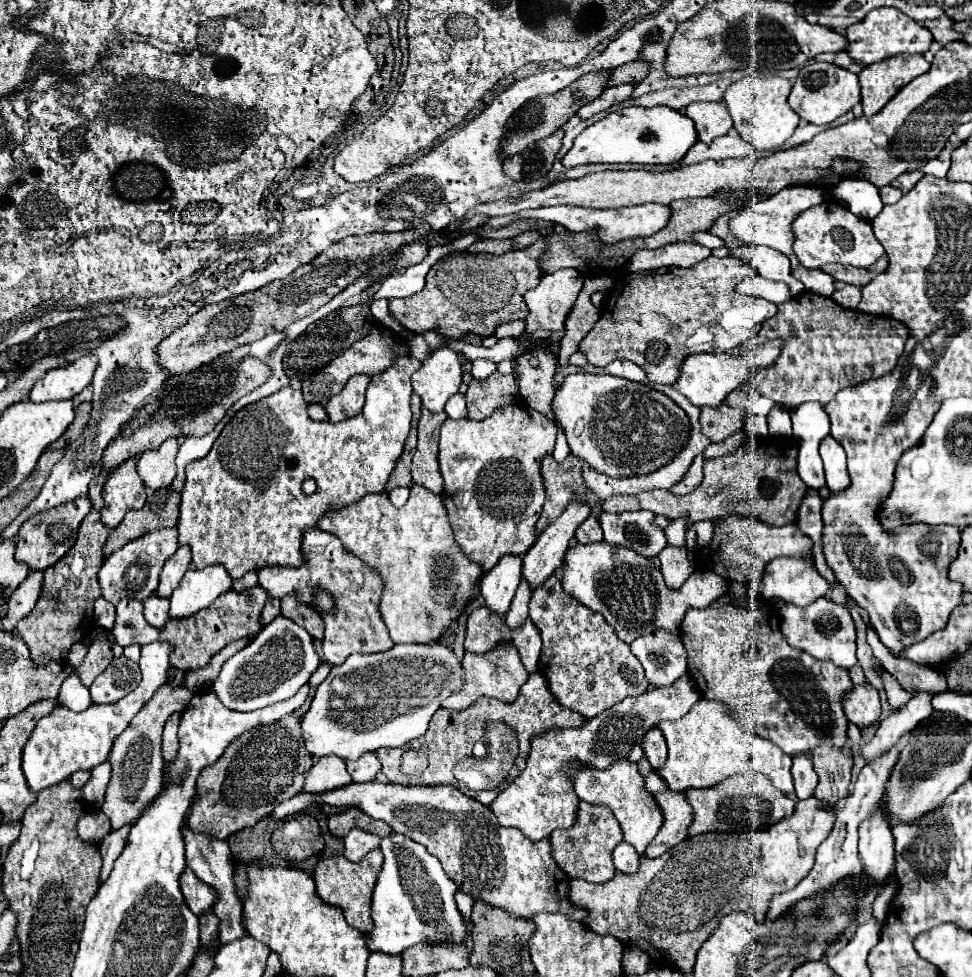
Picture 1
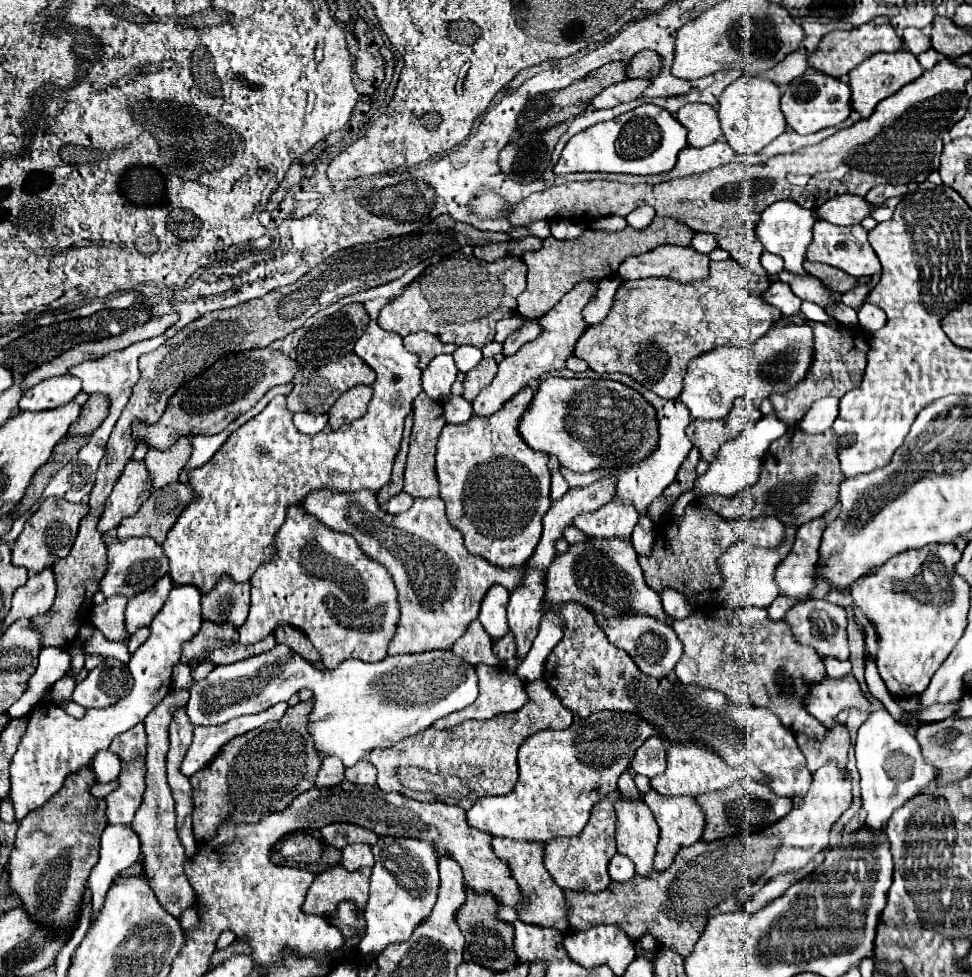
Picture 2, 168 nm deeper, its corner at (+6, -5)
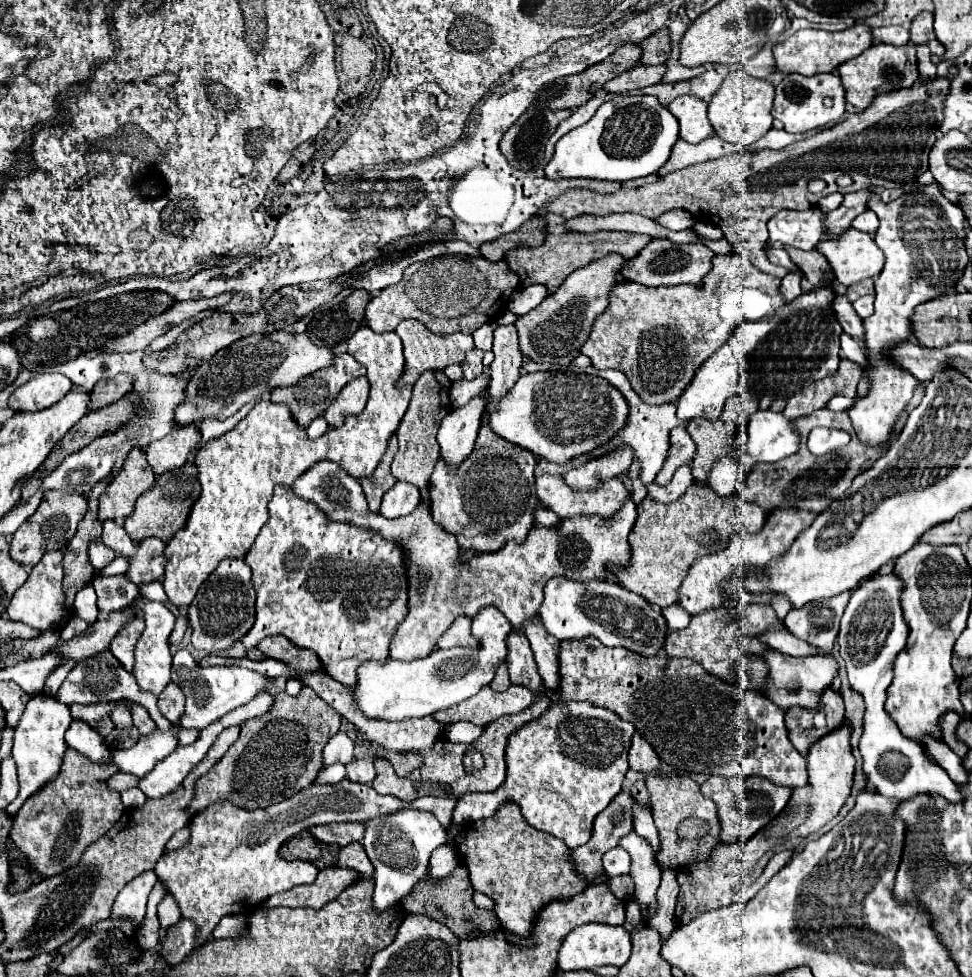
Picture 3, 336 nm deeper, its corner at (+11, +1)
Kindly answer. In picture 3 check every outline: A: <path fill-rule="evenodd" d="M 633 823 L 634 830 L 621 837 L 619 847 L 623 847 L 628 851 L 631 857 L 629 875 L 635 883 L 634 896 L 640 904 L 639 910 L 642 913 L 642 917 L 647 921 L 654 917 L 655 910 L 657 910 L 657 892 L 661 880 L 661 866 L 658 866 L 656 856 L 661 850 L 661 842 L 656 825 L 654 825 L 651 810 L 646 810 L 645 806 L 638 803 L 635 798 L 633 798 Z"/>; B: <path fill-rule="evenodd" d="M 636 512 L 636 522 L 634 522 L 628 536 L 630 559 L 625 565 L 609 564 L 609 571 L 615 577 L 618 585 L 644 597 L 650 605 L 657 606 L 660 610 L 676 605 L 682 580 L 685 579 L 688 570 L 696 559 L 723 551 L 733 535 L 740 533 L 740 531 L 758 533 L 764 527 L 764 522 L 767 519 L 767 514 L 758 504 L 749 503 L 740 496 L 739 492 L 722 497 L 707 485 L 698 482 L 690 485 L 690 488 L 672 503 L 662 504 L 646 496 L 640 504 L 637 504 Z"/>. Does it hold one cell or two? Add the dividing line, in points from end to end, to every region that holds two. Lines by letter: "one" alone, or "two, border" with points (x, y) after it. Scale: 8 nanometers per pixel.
A: two, border (633, 831), (647, 842), (655, 857)
B: one

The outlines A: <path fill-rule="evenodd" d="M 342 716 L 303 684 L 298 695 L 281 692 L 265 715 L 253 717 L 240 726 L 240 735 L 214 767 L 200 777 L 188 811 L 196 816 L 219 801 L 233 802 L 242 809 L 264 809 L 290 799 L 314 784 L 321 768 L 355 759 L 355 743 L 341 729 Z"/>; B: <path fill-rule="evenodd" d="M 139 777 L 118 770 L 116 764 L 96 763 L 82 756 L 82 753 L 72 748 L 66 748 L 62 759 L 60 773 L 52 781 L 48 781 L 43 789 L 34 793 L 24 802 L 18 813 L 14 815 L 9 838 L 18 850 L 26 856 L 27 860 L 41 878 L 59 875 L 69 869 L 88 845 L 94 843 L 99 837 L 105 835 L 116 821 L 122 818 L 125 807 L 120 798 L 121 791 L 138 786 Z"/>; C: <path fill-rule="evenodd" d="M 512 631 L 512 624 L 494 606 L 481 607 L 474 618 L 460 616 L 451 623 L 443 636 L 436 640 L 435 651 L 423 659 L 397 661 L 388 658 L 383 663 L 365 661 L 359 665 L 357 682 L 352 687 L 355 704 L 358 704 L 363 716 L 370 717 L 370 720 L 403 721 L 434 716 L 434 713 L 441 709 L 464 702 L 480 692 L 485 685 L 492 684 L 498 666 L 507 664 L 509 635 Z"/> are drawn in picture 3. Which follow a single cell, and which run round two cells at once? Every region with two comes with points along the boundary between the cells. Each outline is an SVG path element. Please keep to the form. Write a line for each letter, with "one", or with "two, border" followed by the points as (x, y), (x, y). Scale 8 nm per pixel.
A: two, border (341, 729), (323, 746), (322, 765), (324, 767)
B: two, border (119, 771), (106, 782), (110, 788), (119, 792)
C: two, border (471, 618), (469, 629), (476, 642), (474, 646), (456, 645), (435, 649)

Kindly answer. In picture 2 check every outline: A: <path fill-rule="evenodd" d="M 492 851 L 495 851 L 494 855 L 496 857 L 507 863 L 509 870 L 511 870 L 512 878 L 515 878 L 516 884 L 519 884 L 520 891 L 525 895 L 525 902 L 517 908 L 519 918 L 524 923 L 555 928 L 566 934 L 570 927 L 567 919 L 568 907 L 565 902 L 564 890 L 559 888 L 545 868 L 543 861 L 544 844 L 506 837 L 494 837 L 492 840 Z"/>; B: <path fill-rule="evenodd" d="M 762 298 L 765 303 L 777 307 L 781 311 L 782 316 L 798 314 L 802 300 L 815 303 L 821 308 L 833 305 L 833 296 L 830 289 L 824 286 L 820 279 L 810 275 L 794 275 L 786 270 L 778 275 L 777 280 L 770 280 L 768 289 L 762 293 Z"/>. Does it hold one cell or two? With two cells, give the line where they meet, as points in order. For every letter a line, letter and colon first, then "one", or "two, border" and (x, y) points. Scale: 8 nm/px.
A: one
B: two, border (778, 279), (786, 282), (802, 299)

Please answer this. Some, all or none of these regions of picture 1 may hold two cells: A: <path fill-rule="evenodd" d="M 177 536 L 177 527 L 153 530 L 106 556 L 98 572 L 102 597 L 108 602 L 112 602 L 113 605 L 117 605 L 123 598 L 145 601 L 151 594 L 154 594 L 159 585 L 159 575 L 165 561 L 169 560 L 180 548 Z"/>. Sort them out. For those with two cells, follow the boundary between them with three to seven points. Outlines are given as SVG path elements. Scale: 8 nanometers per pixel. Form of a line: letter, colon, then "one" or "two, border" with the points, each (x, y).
A: one

